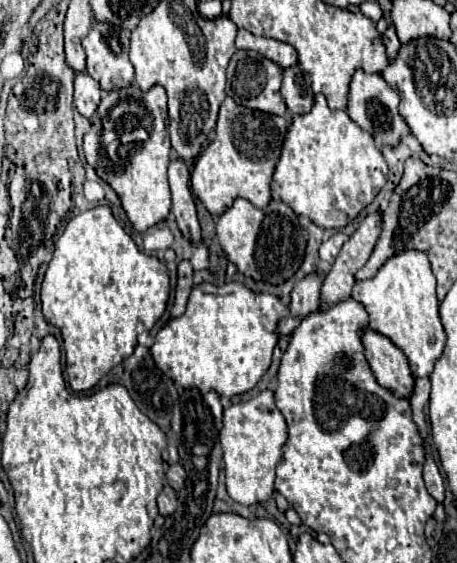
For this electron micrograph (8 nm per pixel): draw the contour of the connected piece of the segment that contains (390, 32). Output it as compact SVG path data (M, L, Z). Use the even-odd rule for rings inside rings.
M393 25L383 33L383 41L385 41L385 47L387 47L387 55L389 55L389 59L393 61L393 57L397 57L397 49L401 47L401 43L399 43L399 39L397 39L397 33L395 33Z

